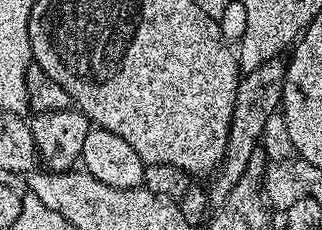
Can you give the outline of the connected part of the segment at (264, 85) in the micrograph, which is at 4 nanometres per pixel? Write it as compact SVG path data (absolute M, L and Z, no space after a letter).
M278 56L261 63L261 67L246 70L240 76L237 99L233 103L233 119L229 123L229 135L225 143L225 155L210 178L211 185L206 186L207 200L212 206L222 207L225 199L229 199L233 187L237 187L237 183L247 170L253 151L260 148L265 122L269 115L280 112L283 104L286 74L287 61Z

